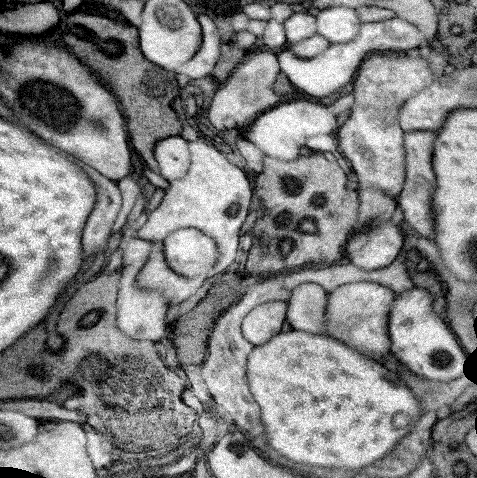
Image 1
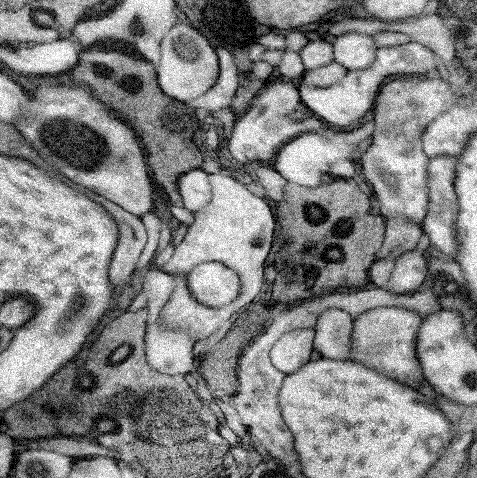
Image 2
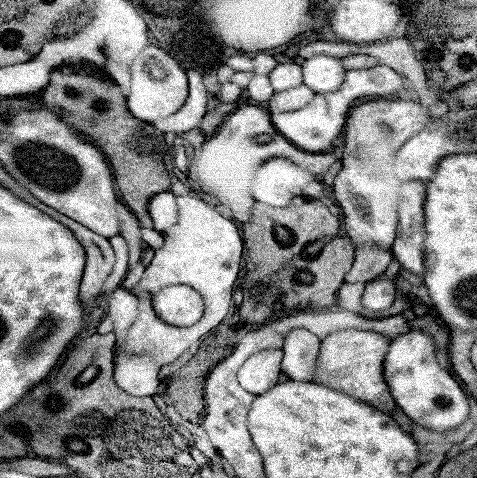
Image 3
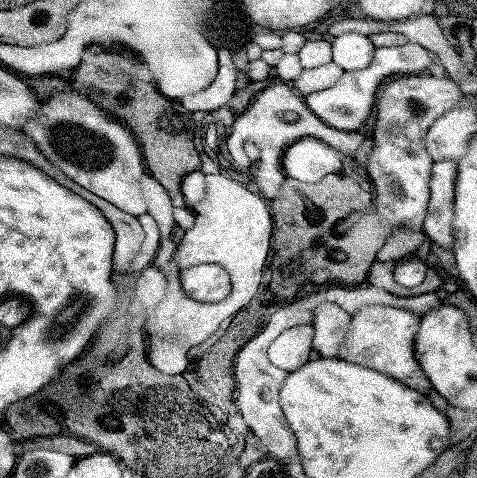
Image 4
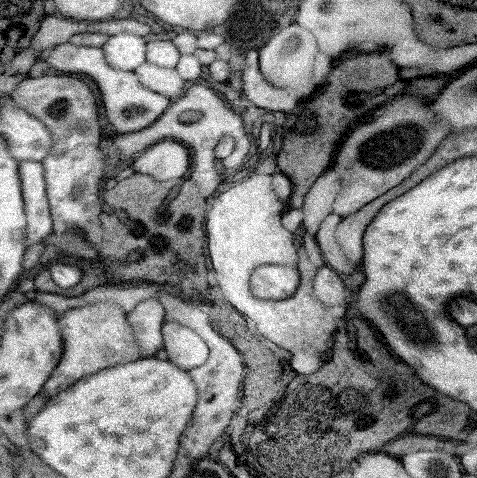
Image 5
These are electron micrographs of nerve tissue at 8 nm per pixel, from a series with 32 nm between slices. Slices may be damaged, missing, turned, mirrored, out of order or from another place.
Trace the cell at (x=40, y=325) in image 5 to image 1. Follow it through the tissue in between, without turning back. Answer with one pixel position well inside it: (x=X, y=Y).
(x=420, y=339)

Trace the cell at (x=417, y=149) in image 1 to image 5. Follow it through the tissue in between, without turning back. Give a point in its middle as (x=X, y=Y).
(x=38, y=221)

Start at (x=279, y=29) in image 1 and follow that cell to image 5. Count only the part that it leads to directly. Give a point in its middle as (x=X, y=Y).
(x=188, y=67)

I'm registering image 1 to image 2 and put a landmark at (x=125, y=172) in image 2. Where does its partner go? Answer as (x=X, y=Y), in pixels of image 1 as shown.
(x=103, y=136)

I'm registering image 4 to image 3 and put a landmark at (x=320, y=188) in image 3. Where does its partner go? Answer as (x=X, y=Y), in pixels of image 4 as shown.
(x=351, y=166)

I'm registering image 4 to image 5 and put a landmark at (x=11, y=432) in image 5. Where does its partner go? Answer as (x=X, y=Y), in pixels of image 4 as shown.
(x=465, y=432)

